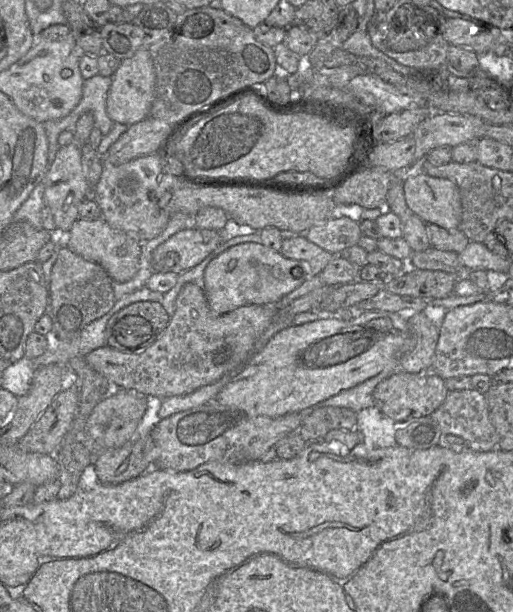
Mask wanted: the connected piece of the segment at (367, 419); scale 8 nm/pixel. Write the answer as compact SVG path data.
M377 407L361 409L357 413L356 429L361 434L361 443L369 448L386 448L396 445L395 433L404 428L408 421L395 421L384 415Z

